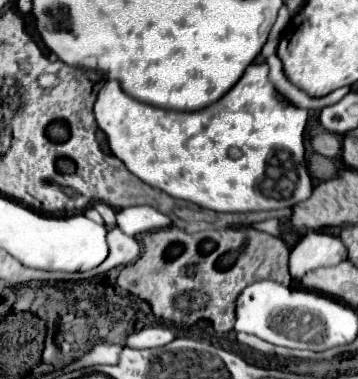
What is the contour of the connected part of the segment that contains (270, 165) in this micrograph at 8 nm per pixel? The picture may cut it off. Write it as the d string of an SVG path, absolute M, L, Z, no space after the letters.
M266 63L248 65L240 81L224 97L200 111L164 111L132 99L122 91L118 81L106 81L98 93L94 115L98 127L108 137L112 153L124 161L128 171L176 199L214 211L246 213L294 207L312 193L310 175L304 163L304 127L308 115L276 93L274 85L268 81Z

